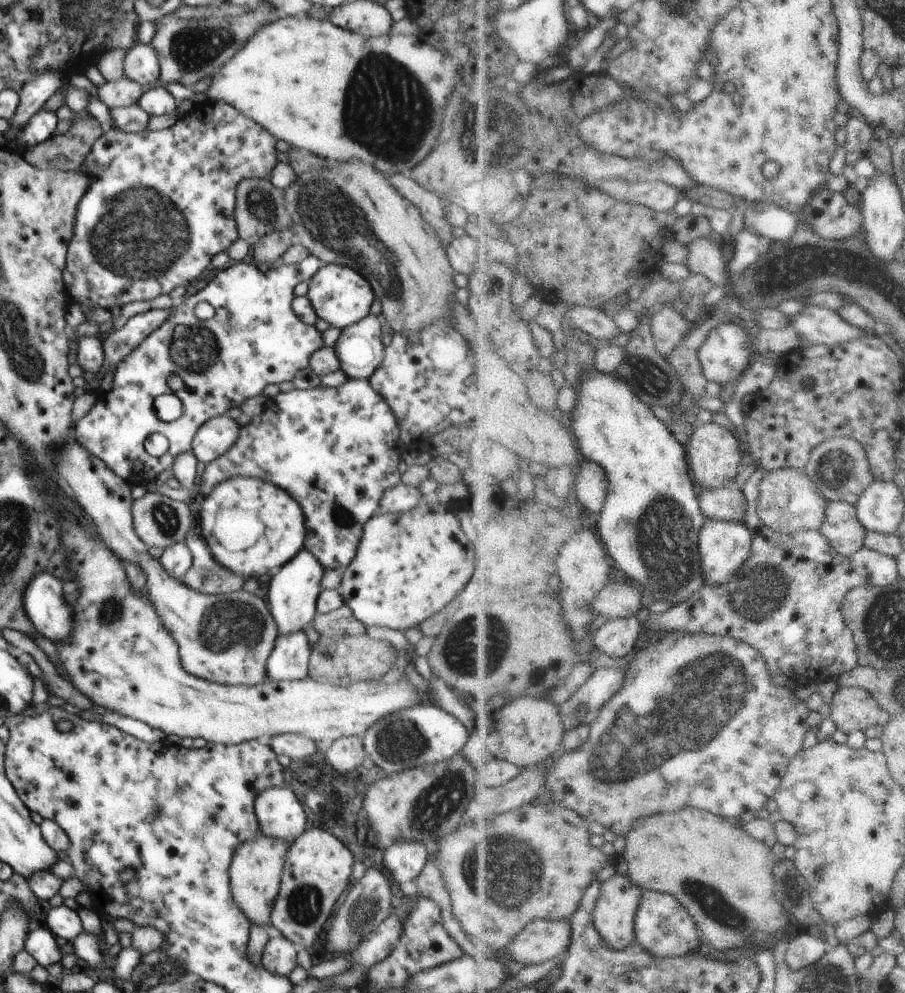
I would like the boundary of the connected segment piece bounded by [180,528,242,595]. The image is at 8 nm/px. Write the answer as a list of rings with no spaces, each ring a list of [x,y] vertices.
[[[192,528],[185,542],[190,549],[193,563],[180,580],[182,583],[207,595],[229,594],[239,589],[242,580],[212,557],[205,540],[196,536]]]

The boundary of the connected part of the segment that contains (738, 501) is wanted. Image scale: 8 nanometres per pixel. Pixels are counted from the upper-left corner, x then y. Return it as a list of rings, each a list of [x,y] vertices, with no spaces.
[[[704,489],[700,493],[701,507],[709,519],[747,524],[749,500],[746,493],[730,489]]]

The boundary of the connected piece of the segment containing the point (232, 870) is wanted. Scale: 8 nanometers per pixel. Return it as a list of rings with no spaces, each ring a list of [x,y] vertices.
[[[260,833],[254,840],[242,843],[235,850],[229,868],[229,881],[234,902],[252,925],[269,925],[271,910],[279,895],[281,874],[290,844]]]

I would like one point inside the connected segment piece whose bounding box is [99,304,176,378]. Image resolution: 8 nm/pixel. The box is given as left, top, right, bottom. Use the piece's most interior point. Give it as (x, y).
(120, 343)

